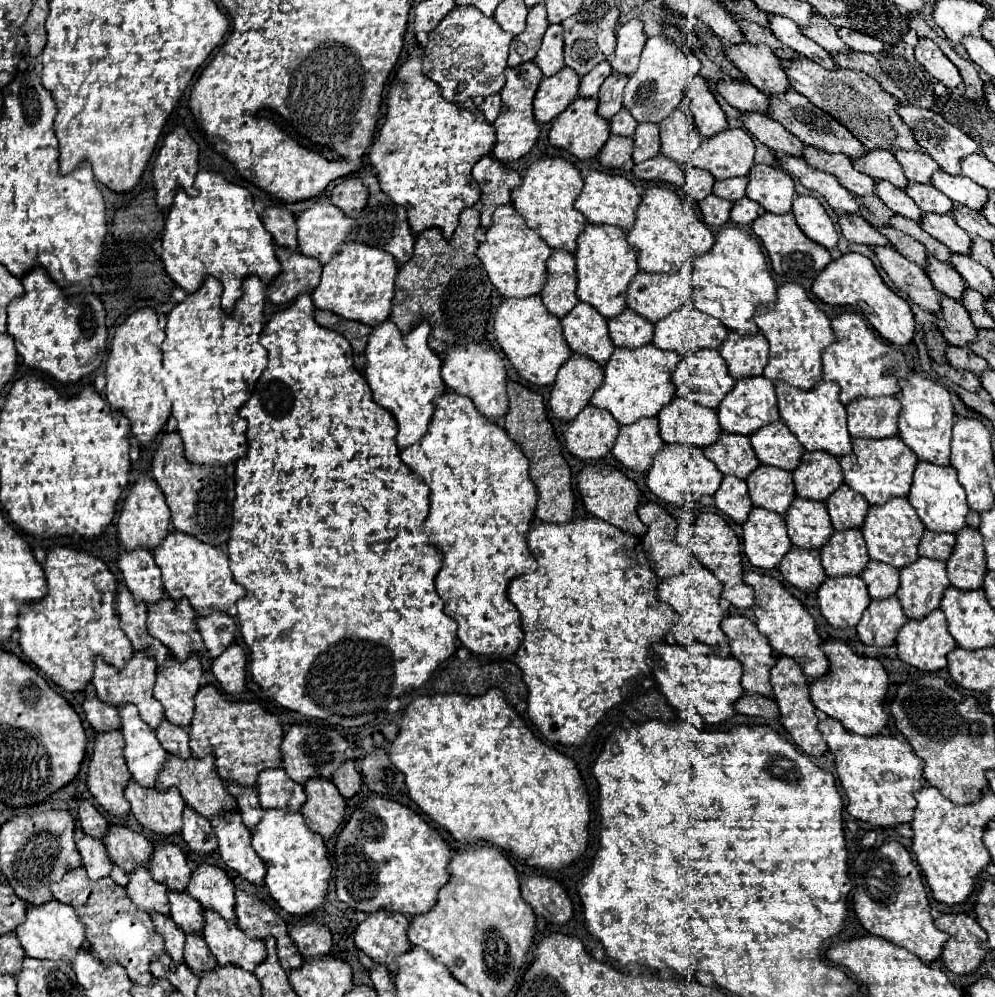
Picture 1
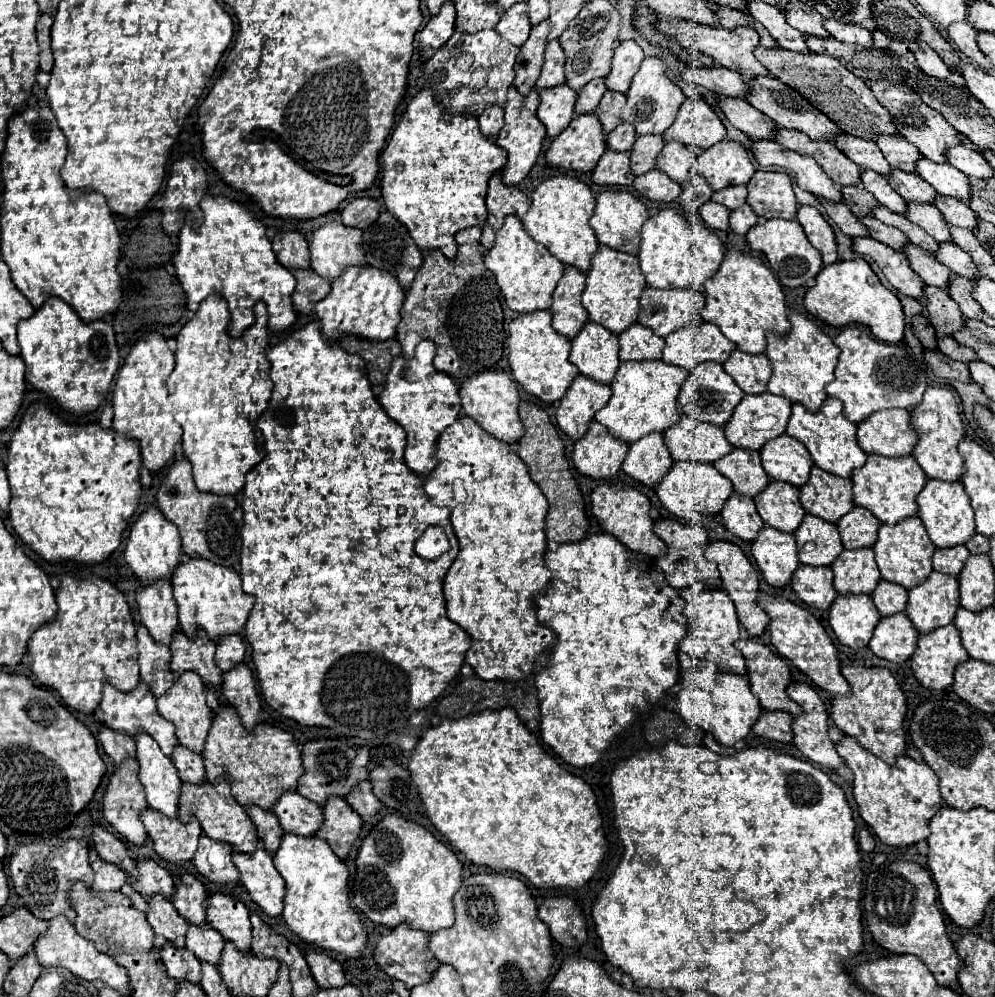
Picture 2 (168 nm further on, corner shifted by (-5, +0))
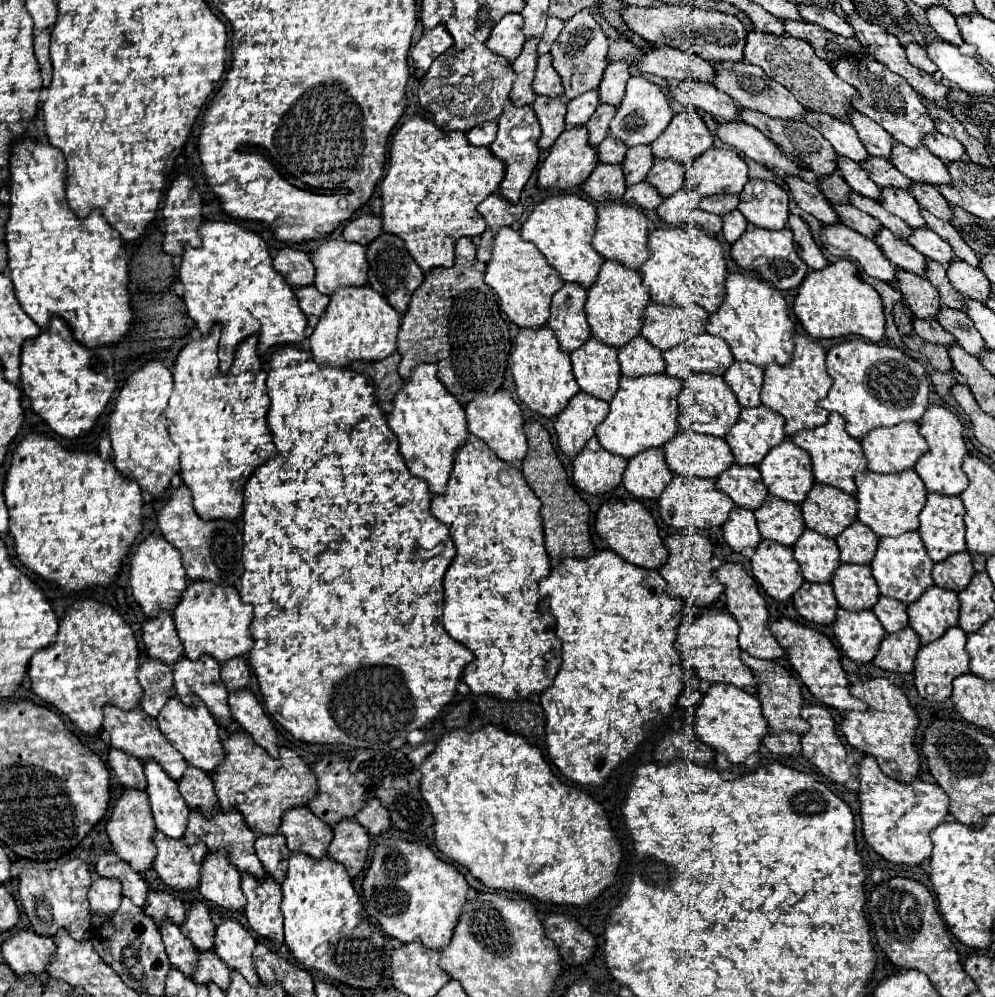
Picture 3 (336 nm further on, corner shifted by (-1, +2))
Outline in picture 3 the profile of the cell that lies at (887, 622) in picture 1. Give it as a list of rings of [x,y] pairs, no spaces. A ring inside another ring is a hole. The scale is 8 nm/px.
[[[908,626],[906,630],[900,630],[898,634],[888,634],[882,640],[874,664],[888,672],[908,674],[914,670],[914,658],[918,654],[918,648],[920,640],[914,634],[914,630]]]

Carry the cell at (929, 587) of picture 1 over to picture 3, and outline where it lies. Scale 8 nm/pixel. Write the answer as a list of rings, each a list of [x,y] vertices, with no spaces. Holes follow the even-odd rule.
[[[930,586],[918,602],[908,606],[910,628],[920,636],[922,646],[938,640],[948,628],[958,626],[958,594]]]

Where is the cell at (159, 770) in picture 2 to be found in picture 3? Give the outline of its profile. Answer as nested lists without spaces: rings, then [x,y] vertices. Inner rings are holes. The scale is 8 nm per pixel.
[[[144,762],[144,772],[148,780],[146,792],[150,796],[156,828],[168,838],[182,840],[190,810],[178,792],[178,784],[156,762]]]

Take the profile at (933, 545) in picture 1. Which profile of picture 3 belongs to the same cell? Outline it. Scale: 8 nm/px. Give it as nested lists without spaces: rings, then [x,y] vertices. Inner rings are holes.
[[[966,552],[954,554],[946,562],[936,564],[932,576],[934,576],[934,582],[940,588],[954,590],[954,592],[962,592],[970,584],[972,576],[974,576],[972,558]]]

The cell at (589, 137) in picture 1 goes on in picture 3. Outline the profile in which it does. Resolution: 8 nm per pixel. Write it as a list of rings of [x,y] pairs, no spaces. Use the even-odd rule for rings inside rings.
[[[584,126],[566,128],[558,136],[558,140],[554,142],[554,146],[550,148],[548,158],[544,160],[544,164],[538,170],[538,186],[542,190],[568,190],[568,188],[580,186],[590,176],[590,172],[594,170],[596,164],[598,164],[596,148],[592,148],[588,144],[588,130]]]

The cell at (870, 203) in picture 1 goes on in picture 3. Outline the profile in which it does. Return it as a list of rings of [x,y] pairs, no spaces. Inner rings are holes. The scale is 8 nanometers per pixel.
[[[832,172],[828,176],[820,176],[820,192],[828,198],[830,204],[848,204],[848,196],[850,196],[850,186],[846,186],[846,180]]]

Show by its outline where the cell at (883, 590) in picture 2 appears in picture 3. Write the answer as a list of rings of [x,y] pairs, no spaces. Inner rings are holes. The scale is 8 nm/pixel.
[[[880,598],[878,606],[874,606],[872,612],[878,616],[880,624],[888,634],[900,632],[902,628],[908,626],[906,606],[902,606],[902,602],[894,602],[892,598]]]

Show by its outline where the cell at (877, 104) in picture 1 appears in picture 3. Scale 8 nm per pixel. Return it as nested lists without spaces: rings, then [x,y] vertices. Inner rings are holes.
[[[750,30],[746,36],[744,60],[754,66],[760,66],[766,72],[766,76],[770,76],[778,84],[786,86],[792,92],[792,96],[808,110],[826,112],[826,114],[842,118],[842,120],[846,120],[846,114],[852,110],[850,100],[856,98],[854,86],[840,80],[830,70],[830,64],[820,60],[814,54],[812,46],[800,38],[792,38],[786,34],[776,36],[776,34],[764,34],[764,32]]]

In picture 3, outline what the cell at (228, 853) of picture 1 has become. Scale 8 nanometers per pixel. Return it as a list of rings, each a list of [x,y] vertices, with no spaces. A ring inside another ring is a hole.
[[[242,874],[242,890],[244,890],[244,896],[248,898],[244,914],[248,918],[250,928],[258,932],[262,938],[268,938],[276,946],[280,946],[284,942],[280,886],[274,884],[272,876],[260,882],[250,874]]]

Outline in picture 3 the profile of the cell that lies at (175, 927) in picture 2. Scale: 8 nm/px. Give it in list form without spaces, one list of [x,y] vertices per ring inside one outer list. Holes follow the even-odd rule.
[[[164,920],[164,924],[160,926],[160,934],[166,944],[166,954],[170,958],[170,964],[176,970],[180,970],[184,976],[192,978],[198,964],[198,952],[194,950],[192,942],[170,920]]]

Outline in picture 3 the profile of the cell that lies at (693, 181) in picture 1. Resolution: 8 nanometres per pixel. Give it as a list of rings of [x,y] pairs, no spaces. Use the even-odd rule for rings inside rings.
[[[678,190],[676,194],[672,194],[670,198],[666,198],[660,206],[658,206],[658,218],[666,224],[682,224],[682,222],[688,222],[688,212],[698,208],[698,202],[700,202],[700,196],[694,194],[692,190]]]

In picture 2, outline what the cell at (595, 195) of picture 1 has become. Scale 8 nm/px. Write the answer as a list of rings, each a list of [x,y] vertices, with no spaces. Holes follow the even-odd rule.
[[[604,190],[596,198],[596,208],[588,224],[594,230],[600,244],[606,244],[610,248],[616,248],[628,254],[636,254],[640,246],[640,228],[646,220],[648,220],[648,210],[638,196],[630,194],[628,190]]]

